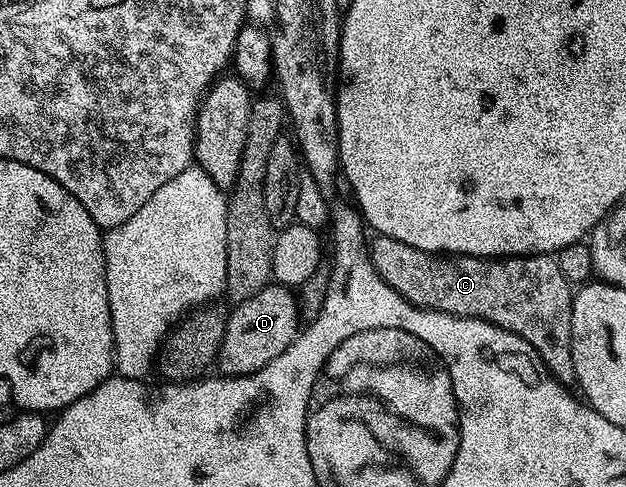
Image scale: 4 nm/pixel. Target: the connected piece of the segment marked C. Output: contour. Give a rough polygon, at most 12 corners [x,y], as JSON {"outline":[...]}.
{"outline":[[377,234],[415,307],[522,337],[575,380],[573,284],[552,255],[480,259]]}

